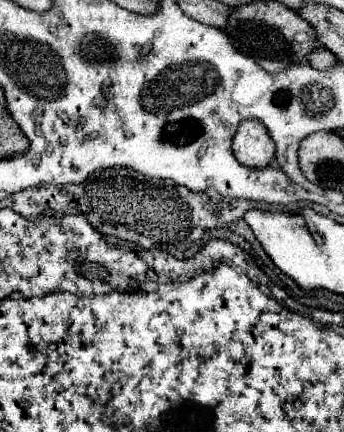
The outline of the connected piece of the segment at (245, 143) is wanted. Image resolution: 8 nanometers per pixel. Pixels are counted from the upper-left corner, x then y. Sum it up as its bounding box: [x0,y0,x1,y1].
[233,120,275,168]

